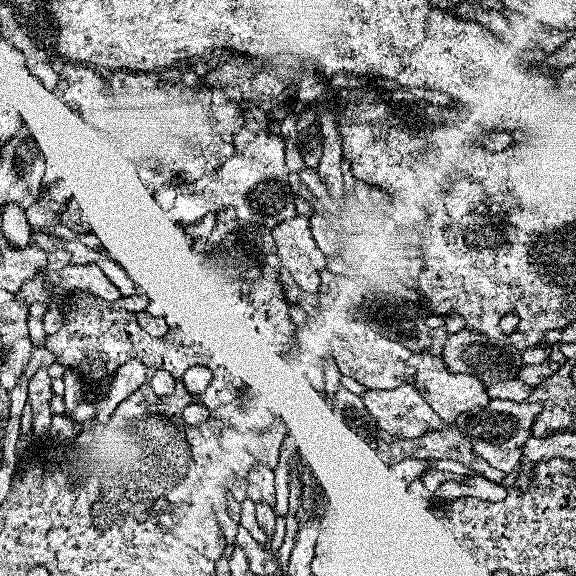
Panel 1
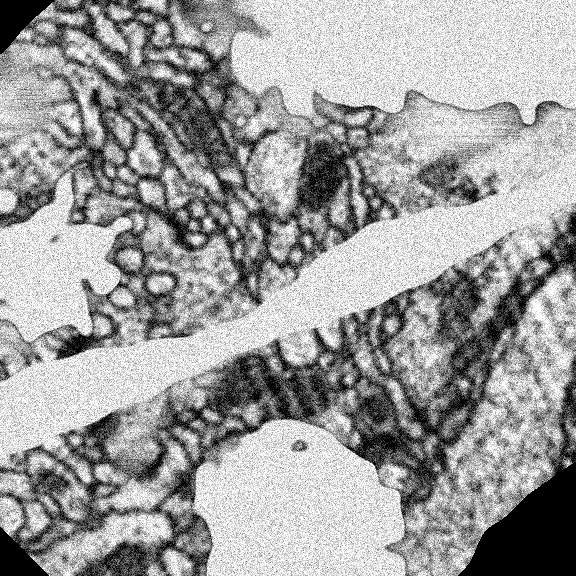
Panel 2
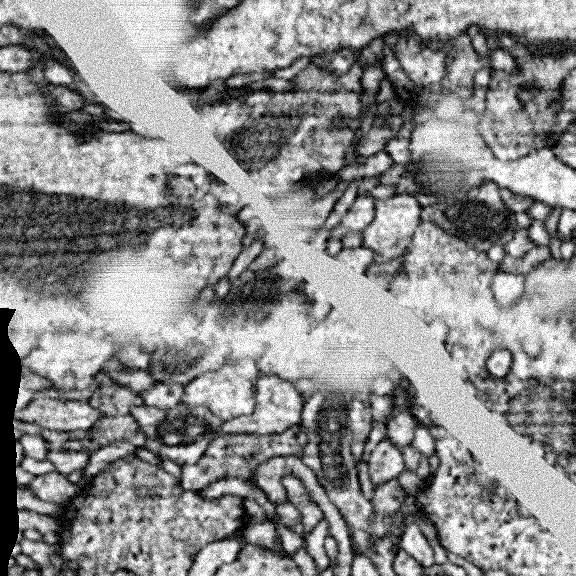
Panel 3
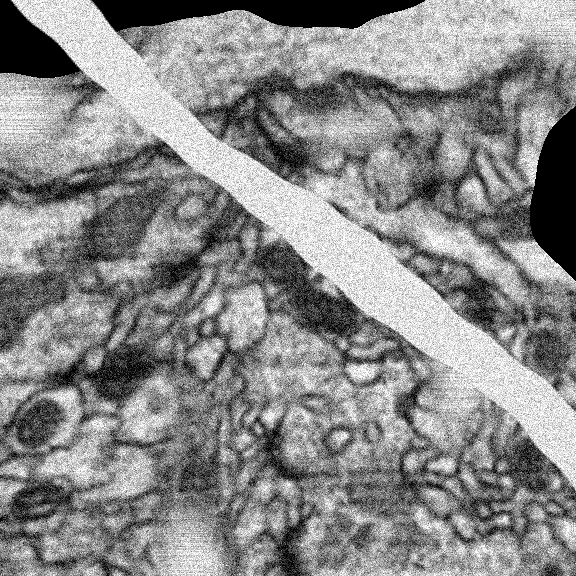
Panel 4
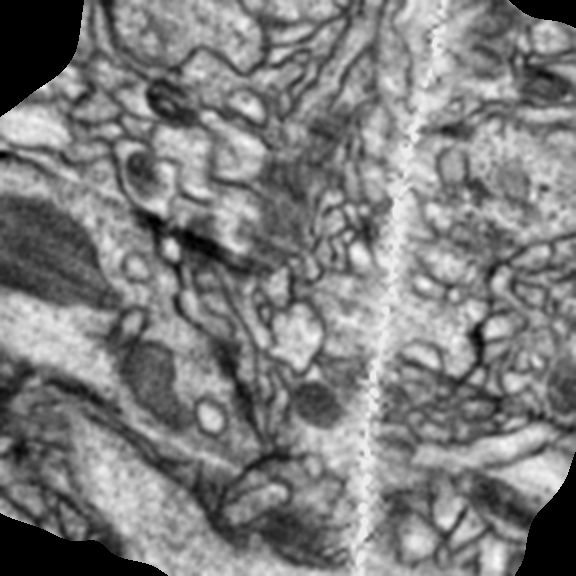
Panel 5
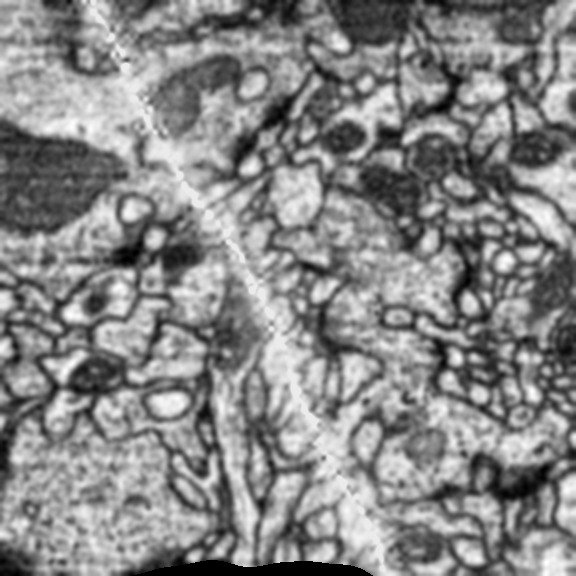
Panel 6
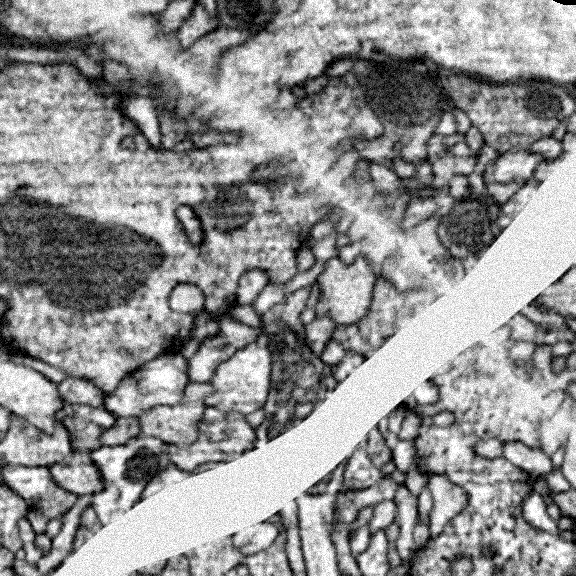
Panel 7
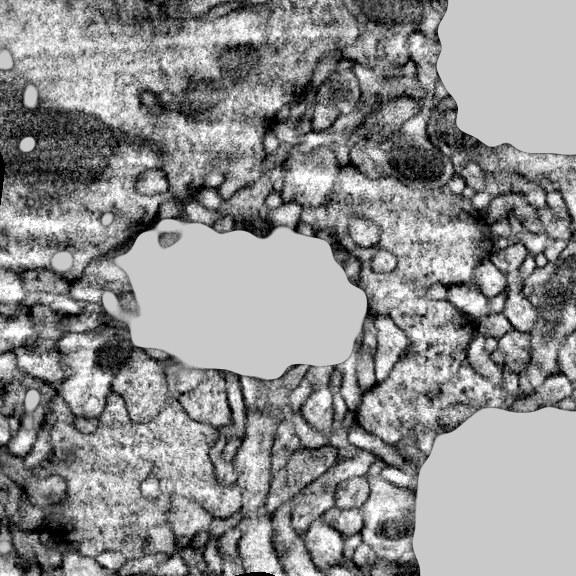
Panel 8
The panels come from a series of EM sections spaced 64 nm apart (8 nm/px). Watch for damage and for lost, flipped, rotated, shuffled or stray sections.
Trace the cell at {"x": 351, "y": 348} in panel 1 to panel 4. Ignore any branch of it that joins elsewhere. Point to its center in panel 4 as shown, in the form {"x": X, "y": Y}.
{"x": 147, "y": 415}

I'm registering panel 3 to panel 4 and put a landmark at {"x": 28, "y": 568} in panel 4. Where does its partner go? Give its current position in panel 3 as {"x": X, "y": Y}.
{"x": 166, "y": 494}

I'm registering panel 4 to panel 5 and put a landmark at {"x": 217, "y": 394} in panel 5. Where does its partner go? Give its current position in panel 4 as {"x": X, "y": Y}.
{"x": 190, "y": 232}

